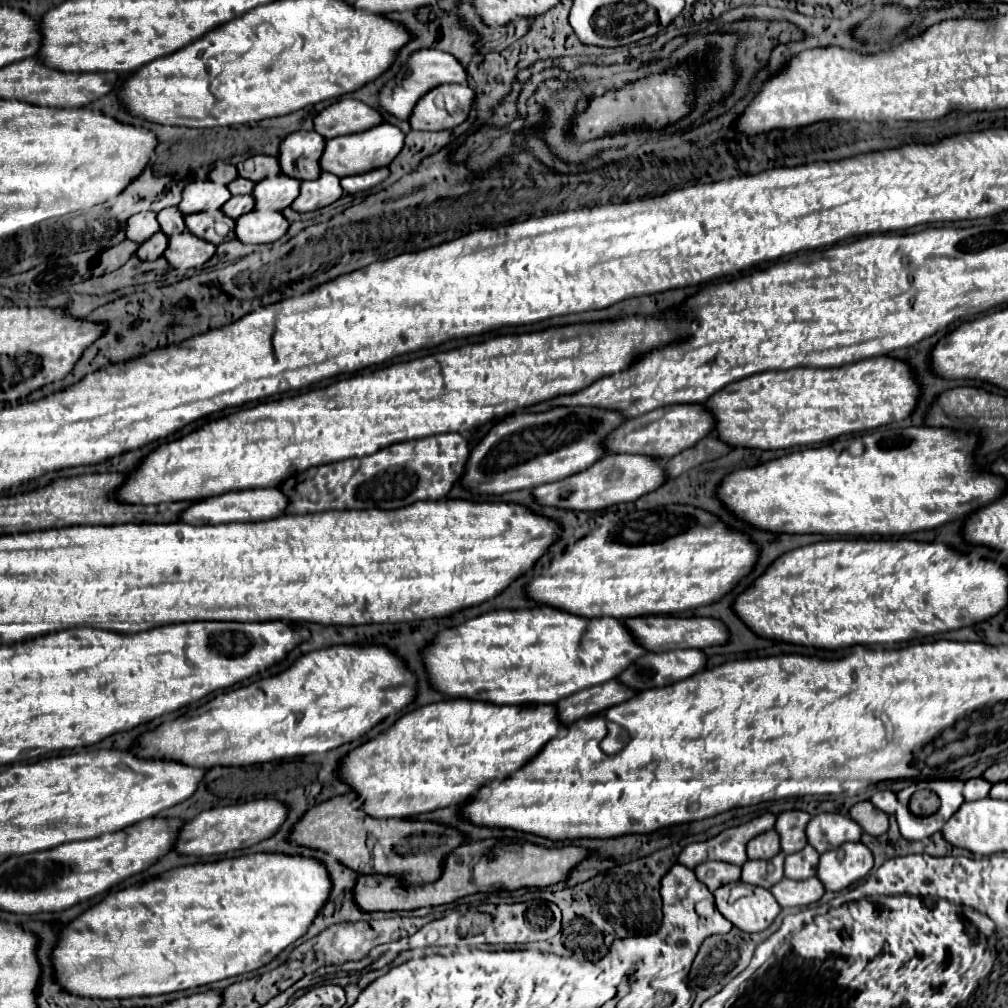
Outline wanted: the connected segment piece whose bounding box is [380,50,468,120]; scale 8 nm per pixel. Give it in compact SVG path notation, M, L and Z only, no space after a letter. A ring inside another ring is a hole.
M418 50L410 56L408 62L408 74L404 78L394 78L390 80L382 92L380 92L380 106L388 112L392 112L396 118L408 120L412 116L412 110L416 106L416 102L420 102L420 98L424 94L428 94L428 90L440 86L440 84L450 84L450 82L458 82L458 84L466 84L468 82L468 74L464 74L464 66L452 58L452 54L444 54L442 50Z

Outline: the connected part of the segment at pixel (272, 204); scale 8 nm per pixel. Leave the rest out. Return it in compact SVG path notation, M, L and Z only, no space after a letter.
M278 174L274 178L262 180L254 188L256 208L258 210L284 210L290 206L300 192L300 180L288 178L286 174Z

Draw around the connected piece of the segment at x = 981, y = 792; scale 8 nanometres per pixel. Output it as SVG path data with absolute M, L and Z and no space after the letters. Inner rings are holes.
M980 776L980 778L970 778L970 780L966 780L966 784L964 784L964 798L966 798L966 802L980 800L980 798L988 796L990 786L992 786L992 784L990 784L990 782L984 782L982 776Z

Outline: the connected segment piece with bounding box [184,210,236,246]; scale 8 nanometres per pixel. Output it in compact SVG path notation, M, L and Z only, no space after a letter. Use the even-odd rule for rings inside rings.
M206 210L206 212L198 212L198 214L190 214L190 216L186 216L184 218L184 222L186 222L186 228L194 234L194 236L198 236L198 238L202 238L202 240L206 240L206 242L212 242L212 244L222 244L224 242L224 238L220 238L216 232L214 232L214 224L216 222L226 222L232 230L234 230L234 220L232 218L228 218L222 210Z

